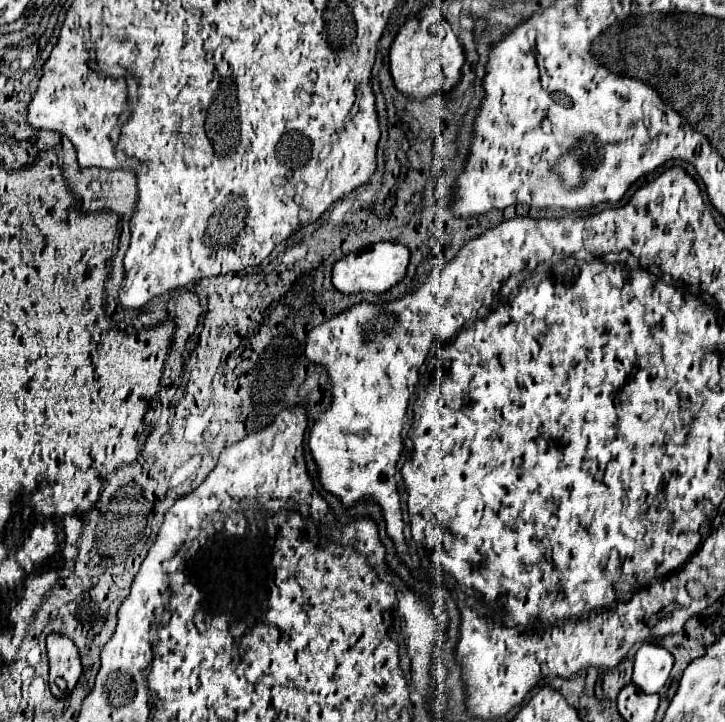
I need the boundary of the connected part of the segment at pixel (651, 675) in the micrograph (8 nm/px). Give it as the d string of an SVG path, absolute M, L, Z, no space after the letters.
M644 643L634 655L634 685L644 693L658 693L672 671L672 653L654 643Z

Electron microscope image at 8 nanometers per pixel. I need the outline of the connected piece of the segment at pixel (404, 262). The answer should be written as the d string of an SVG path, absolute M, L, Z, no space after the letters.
M380 241L368 247L364 253L348 253L346 257L338 259L332 267L332 283L342 293L384 293L392 285L396 285L408 267L408 249L400 243L392 241Z

